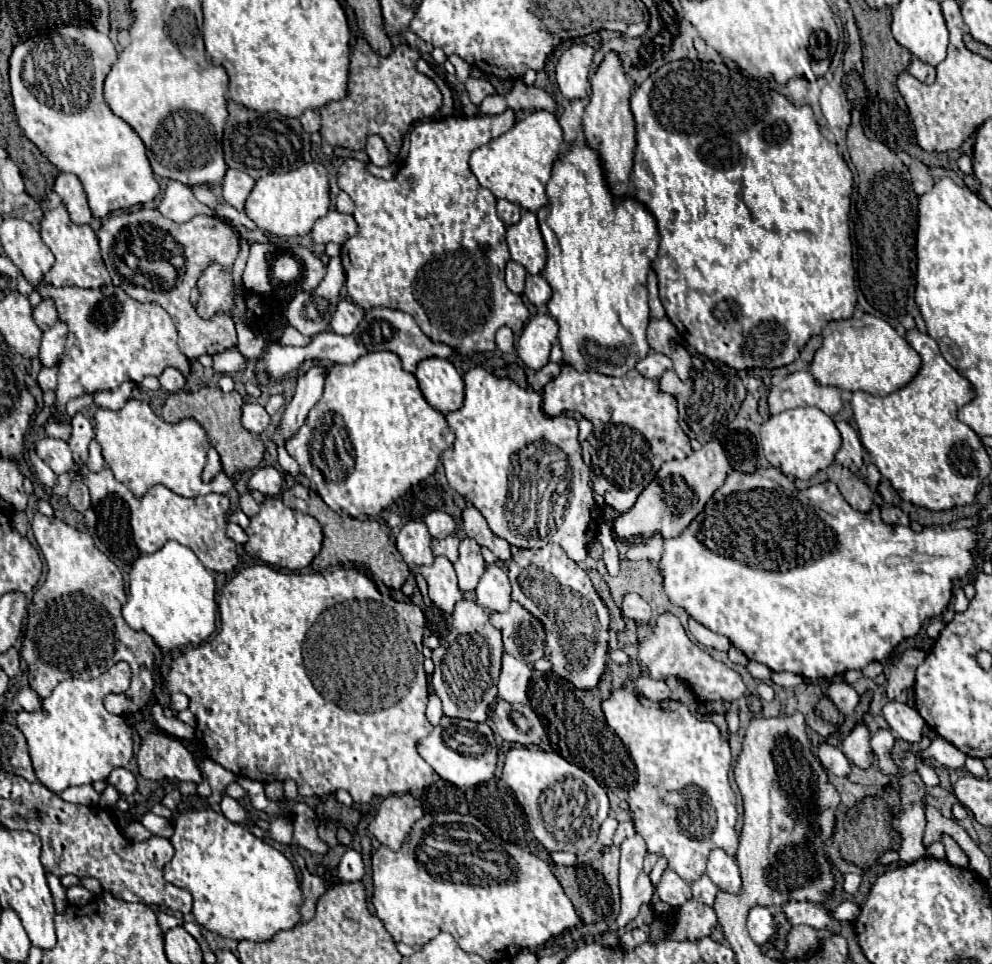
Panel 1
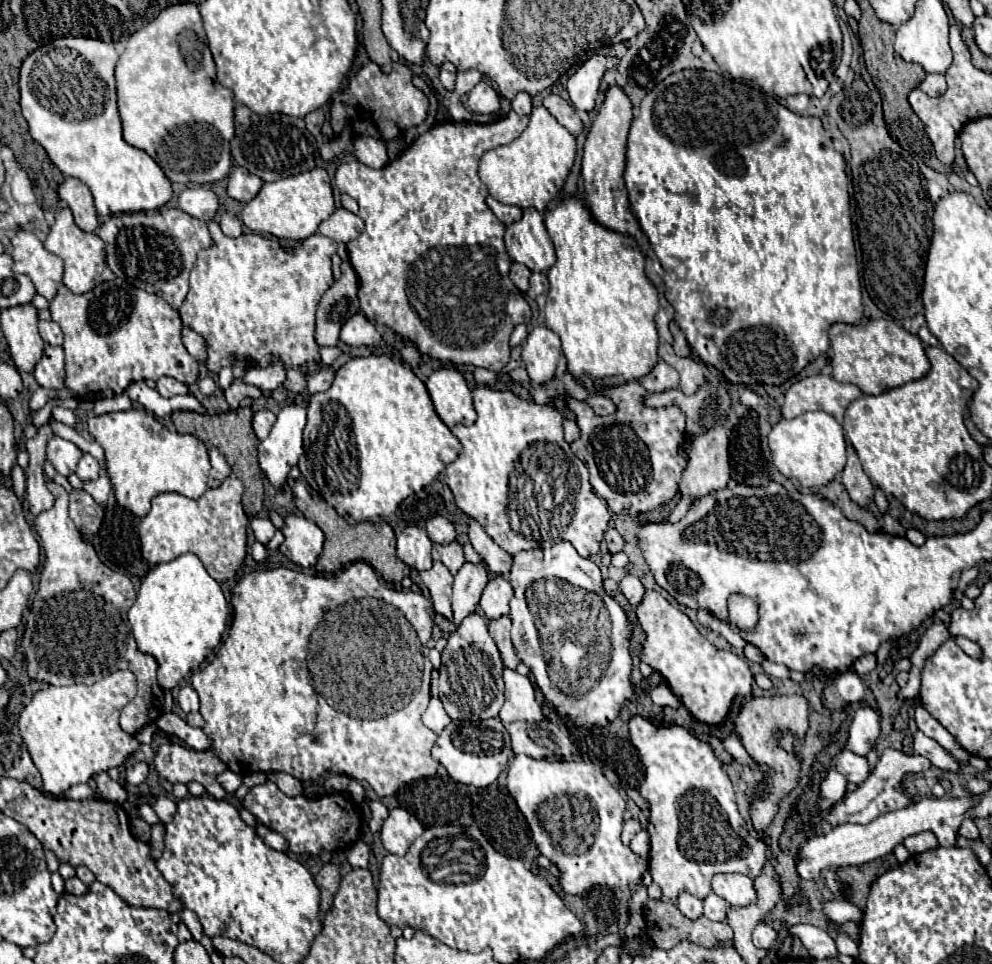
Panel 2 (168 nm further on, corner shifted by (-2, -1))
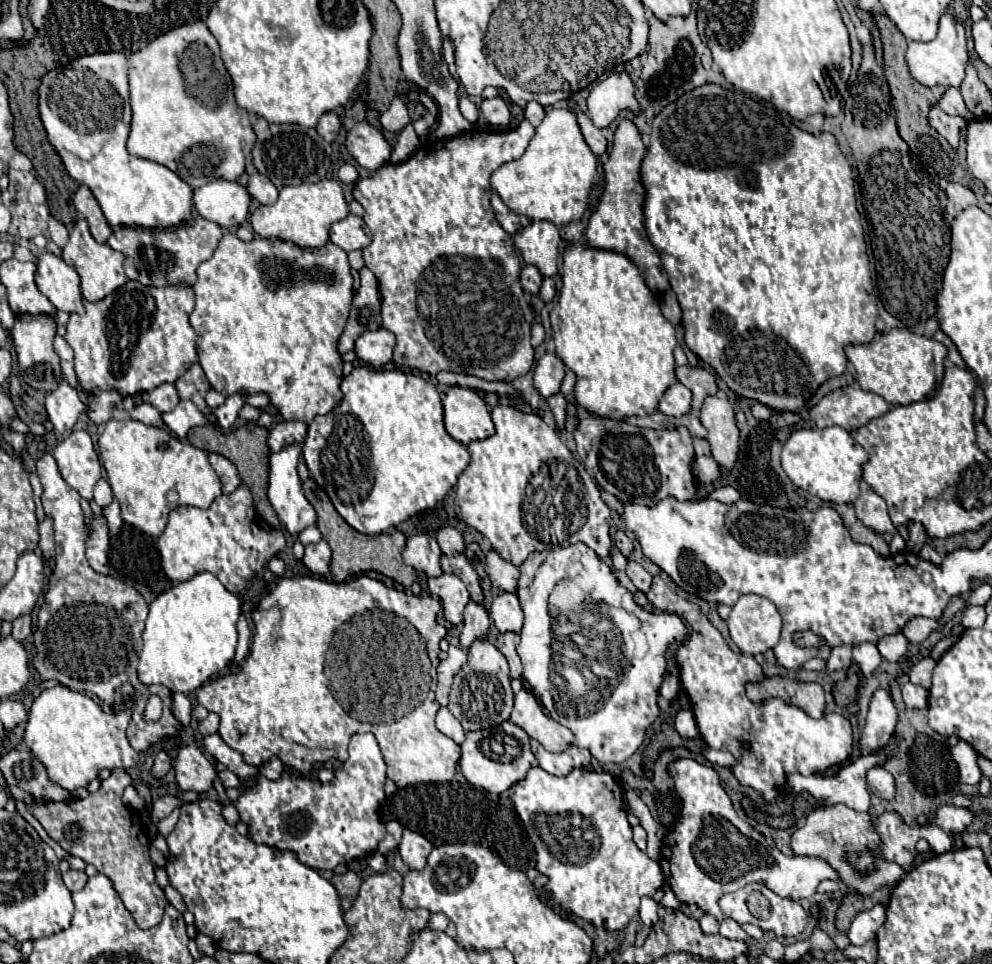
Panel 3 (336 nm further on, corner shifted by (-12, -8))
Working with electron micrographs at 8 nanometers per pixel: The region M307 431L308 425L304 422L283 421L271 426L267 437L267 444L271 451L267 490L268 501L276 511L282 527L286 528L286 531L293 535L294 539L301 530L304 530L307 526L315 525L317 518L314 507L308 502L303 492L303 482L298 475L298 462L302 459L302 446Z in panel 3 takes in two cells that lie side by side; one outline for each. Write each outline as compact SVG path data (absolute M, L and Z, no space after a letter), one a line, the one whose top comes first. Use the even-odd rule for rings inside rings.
M299 421L278 422L269 429L267 444L271 452L278 452L285 444L303 443L307 436L308 425Z
M298 442L285 444L280 451L271 452L269 457L268 501L276 511L282 527L286 528L294 539L301 530L315 525L317 518L314 507L308 502L303 492L303 482L298 475L298 462L302 459L302 446L303 443Z

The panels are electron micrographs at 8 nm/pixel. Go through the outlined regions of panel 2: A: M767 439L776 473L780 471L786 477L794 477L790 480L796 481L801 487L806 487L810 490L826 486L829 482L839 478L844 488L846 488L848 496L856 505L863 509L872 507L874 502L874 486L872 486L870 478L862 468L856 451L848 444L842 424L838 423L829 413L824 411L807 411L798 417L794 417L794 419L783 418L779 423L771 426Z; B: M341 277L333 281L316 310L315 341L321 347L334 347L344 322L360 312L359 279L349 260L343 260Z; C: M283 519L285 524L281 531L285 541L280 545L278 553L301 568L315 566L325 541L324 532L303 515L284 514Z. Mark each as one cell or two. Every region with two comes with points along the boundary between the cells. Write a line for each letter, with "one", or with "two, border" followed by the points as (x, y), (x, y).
A: two, border (847, 443), (846, 462), (838, 475), (839, 477)
B: one
C: one

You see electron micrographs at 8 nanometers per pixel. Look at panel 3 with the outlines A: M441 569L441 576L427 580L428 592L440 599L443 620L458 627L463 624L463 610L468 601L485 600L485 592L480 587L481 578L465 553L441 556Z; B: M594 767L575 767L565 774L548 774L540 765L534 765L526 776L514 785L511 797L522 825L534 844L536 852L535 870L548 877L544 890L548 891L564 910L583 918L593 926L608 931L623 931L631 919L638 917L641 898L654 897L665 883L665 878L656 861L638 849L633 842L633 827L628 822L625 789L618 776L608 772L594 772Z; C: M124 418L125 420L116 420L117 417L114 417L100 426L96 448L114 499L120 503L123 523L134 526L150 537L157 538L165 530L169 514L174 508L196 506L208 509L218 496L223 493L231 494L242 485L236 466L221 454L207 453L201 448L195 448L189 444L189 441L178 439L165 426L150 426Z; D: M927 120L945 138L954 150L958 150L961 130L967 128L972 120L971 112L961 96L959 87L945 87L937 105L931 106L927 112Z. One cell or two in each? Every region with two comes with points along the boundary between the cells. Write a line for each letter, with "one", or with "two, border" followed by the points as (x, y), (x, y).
A: two, border (443, 573), (453, 573), (465, 586), (470, 599)
B: one
C: two, border (209, 453), (209, 463), (219, 477), (222, 493)
D: two, border (937, 104), (943, 111), (951, 115), (964, 115), (969, 120)

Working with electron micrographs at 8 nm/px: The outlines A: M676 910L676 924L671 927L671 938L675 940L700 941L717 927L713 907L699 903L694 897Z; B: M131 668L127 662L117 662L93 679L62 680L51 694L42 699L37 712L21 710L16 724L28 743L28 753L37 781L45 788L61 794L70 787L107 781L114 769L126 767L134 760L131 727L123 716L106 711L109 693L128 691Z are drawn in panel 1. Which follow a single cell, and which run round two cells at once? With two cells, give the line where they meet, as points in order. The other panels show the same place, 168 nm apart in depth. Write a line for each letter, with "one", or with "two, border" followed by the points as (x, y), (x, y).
A: one
B: one

